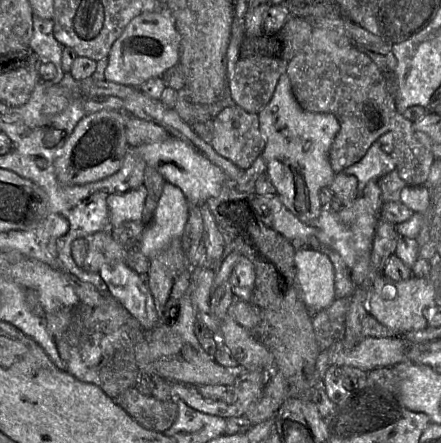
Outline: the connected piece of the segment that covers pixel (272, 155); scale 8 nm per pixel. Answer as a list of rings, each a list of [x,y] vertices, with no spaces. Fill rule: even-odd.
[[[286,72],[279,78],[271,100],[258,116],[265,139],[262,156],[277,195],[283,205],[301,221],[313,221],[319,217],[323,208],[319,192],[323,187],[329,187],[336,174],[330,163],[329,152],[340,129],[338,119],[330,113],[303,109],[293,94]]]

